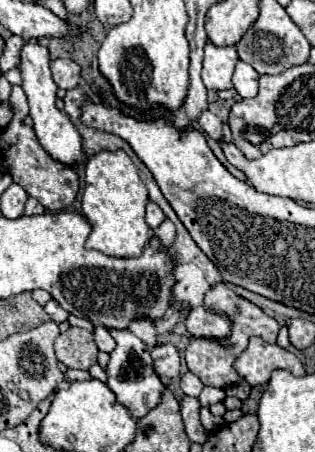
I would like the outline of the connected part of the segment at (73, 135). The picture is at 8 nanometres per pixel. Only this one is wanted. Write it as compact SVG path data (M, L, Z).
M28 41L22 49L22 63L20 63L20 71L22 71L22 79L24 79L24 93L28 97L28 105L30 105L30 117L34 121L32 129L36 131L36 137L40 141L40 145L44 147L44 151L58 163L74 167L80 165L86 159L86 153L82 149L82 137L78 133L78 129L74 127L74 123L70 121L70 117L60 111L56 107L56 83L52 81L52 73L50 73L50 57L48 57L48 49L40 47L34 41Z

